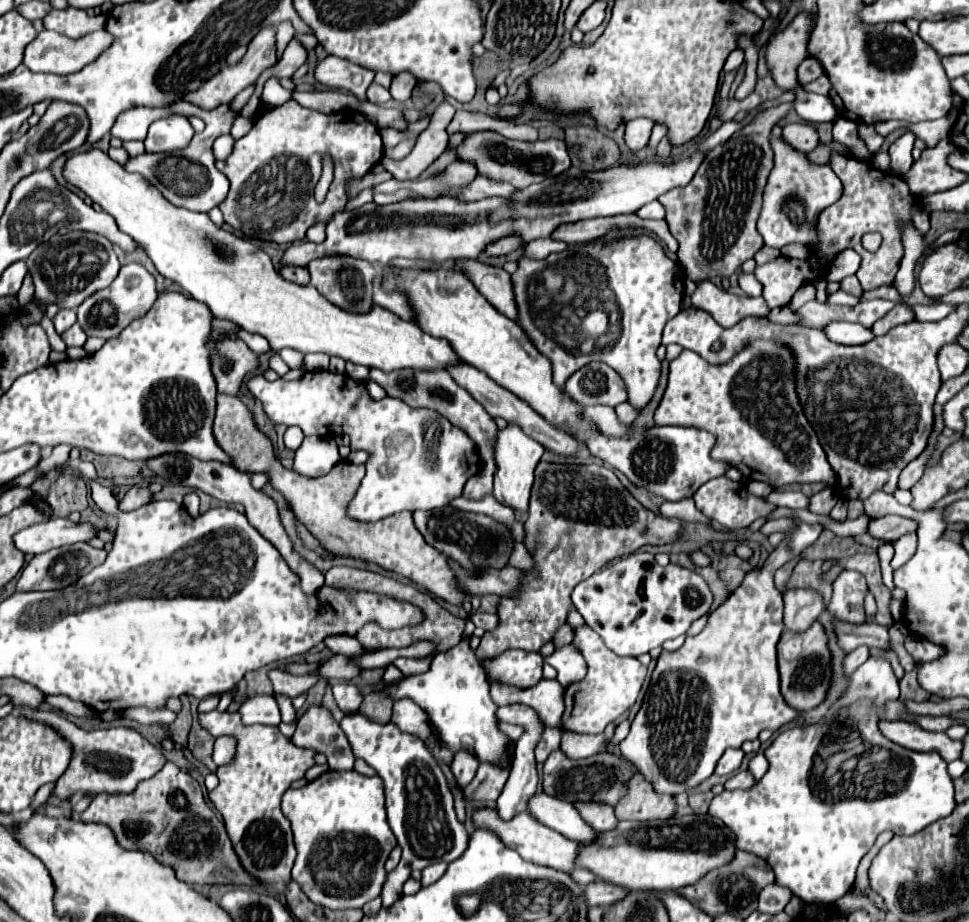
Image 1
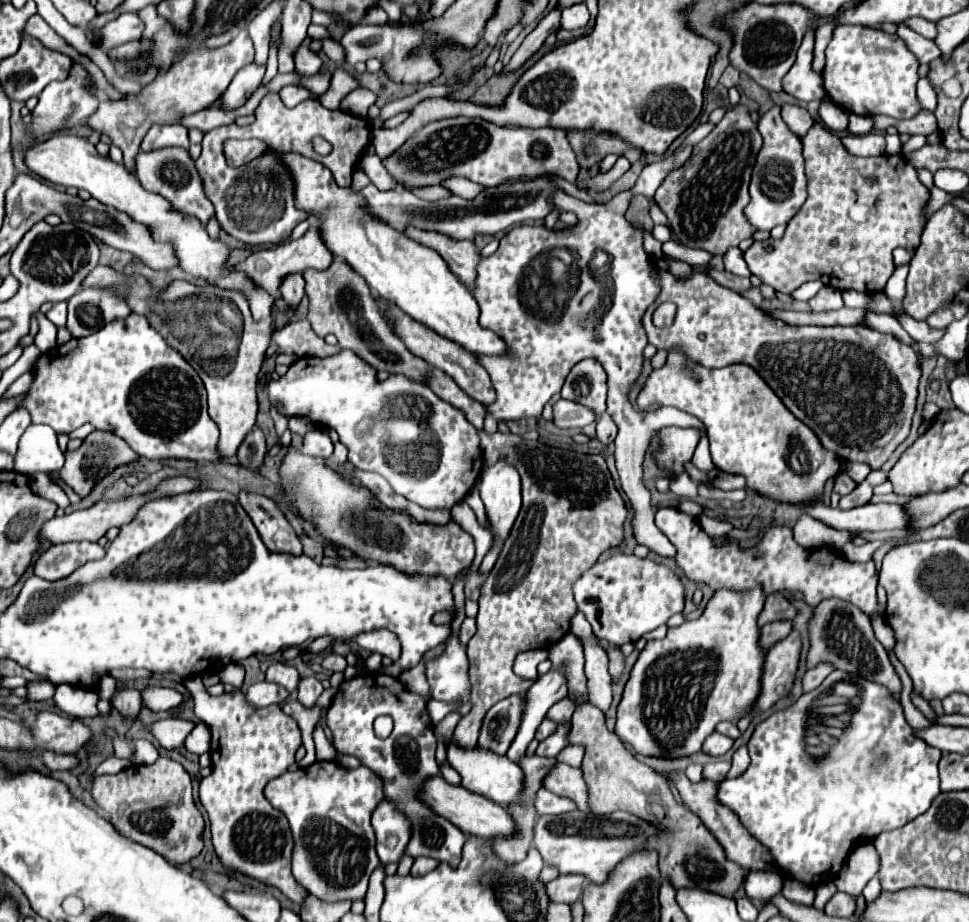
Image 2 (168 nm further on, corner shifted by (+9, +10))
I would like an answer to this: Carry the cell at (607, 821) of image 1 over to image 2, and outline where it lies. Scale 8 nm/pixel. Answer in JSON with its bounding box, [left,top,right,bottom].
[542,764,588,812]

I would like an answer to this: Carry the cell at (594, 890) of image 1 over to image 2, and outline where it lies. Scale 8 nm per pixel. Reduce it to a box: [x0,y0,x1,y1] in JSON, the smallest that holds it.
[544,876,586,904]

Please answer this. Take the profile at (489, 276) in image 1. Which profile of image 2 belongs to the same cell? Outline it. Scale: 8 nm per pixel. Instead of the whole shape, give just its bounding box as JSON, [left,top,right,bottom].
[406,228,480,284]

